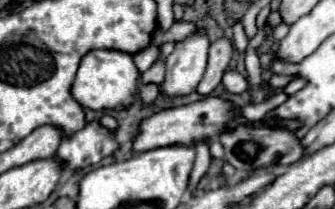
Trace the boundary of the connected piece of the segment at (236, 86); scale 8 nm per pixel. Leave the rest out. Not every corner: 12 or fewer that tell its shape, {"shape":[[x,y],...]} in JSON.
{"shape":[[226,72],[222,84],[232,94],[248,90],[246,76]]}

